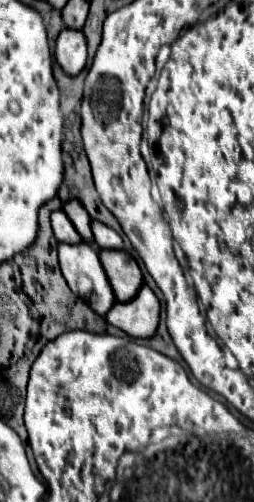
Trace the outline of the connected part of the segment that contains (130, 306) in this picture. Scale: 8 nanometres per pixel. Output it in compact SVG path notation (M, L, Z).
M144 284L130 302L116 302L106 320L134 338L150 338L160 322L160 302L152 288Z

